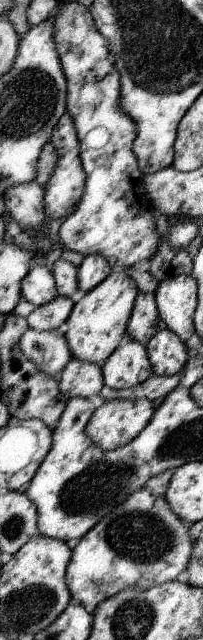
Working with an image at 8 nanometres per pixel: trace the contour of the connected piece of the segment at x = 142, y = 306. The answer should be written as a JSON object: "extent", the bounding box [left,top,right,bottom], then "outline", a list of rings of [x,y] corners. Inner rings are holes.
{"extent":[126,293,159,346],"outline":[[[139,293],[127,324],[126,339],[138,341],[146,346],[155,336],[158,328],[159,309],[154,293]]]}

